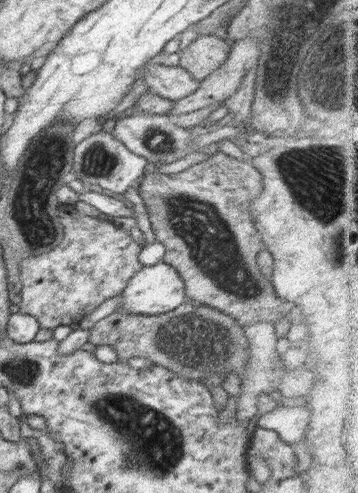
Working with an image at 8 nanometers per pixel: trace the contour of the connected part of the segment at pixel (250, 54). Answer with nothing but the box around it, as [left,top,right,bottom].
[170,38,259,117]

